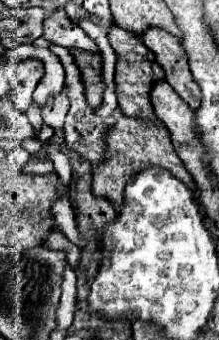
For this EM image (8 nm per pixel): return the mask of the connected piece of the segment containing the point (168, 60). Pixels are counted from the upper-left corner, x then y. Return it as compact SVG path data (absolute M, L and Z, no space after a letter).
M149 28L147 32L143 32L141 40L155 54L157 62L165 70L165 80L195 110L195 106L199 106L199 102L201 102L201 90L189 72L187 54L181 48L179 40L161 28Z

